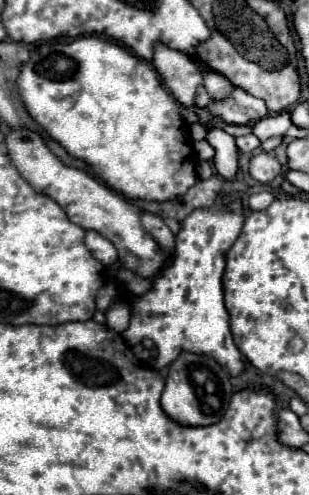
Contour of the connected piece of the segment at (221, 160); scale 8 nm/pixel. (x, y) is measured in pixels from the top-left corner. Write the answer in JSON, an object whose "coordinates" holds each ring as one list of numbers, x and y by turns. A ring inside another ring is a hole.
{"coordinates":[[209,129,207,141,213,145,215,149,215,169,217,173,221,173,225,179,233,179,237,173,237,145,235,145,235,137,227,135,221,129]]}

